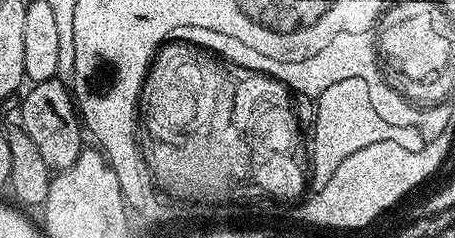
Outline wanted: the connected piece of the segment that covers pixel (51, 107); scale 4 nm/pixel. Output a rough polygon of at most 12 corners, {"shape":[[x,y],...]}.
{"shape":[[60,78],[23,93],[19,127],[48,169],[85,147],[78,105]]}

